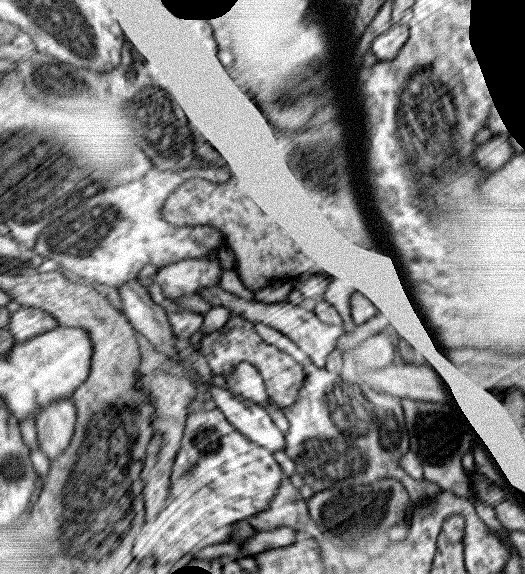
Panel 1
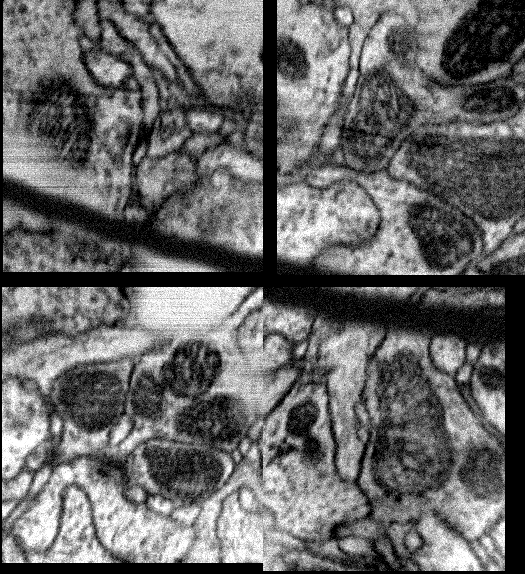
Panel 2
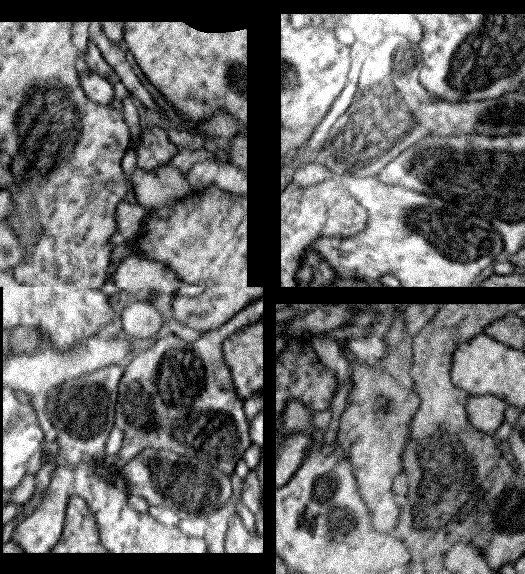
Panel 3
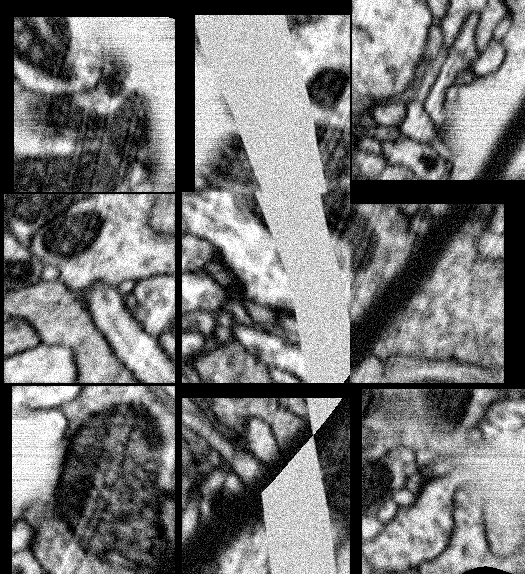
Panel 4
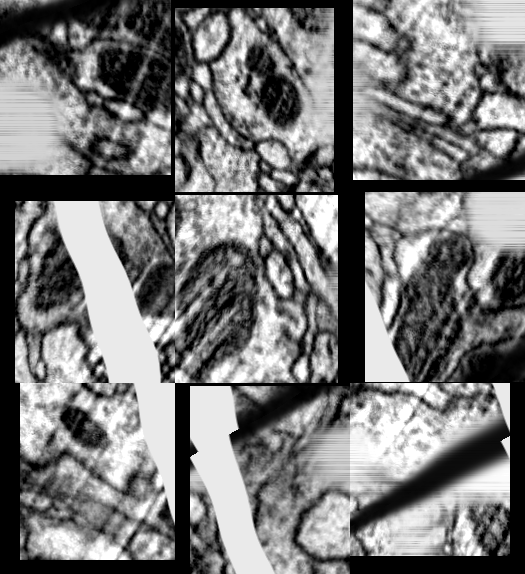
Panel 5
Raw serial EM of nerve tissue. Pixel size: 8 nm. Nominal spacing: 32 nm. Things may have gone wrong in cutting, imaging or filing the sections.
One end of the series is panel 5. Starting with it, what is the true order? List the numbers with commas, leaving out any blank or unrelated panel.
5, 3, 2, 1, 4

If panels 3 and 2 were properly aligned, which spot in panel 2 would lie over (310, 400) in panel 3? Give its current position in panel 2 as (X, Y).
(289, 333)

